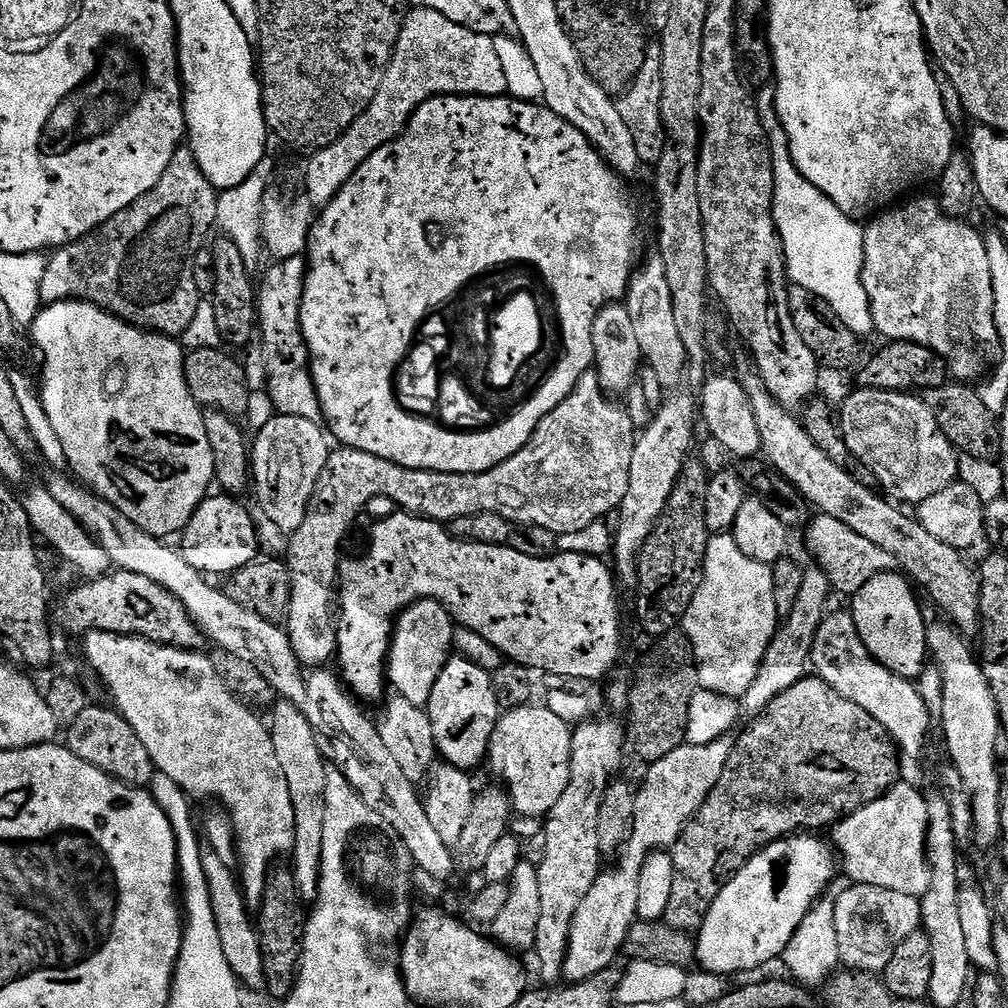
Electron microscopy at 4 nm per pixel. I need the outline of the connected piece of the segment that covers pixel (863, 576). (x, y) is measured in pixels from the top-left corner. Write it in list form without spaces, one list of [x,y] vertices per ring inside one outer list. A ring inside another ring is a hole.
[[[816,514],[807,521],[808,548],[816,555],[815,563],[828,576],[828,583],[833,589],[840,592],[854,594],[870,582],[872,576],[877,576],[883,572],[891,572],[897,567],[896,559],[882,546],[874,546],[874,542],[869,542],[867,538],[862,538],[862,534],[854,534],[850,526],[838,522],[838,518],[830,518],[823,514]]]

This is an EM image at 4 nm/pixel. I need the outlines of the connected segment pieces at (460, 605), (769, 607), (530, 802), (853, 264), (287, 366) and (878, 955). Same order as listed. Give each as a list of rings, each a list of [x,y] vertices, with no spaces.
[[[396,510],[393,513],[393,516],[388,516],[385,520],[380,520],[373,526],[372,533],[368,536],[368,549],[365,550],[364,556],[345,555],[340,561],[336,656],[338,657],[338,661],[340,660],[340,668],[338,667],[339,675],[353,696],[364,701],[376,700],[380,695],[382,695],[381,697],[385,695],[388,647],[392,640],[394,621],[405,608],[409,608],[410,605],[419,600],[438,601],[441,606],[448,609],[453,621],[459,627],[474,630],[474,634],[482,634],[486,638],[486,642],[490,642],[490,646],[498,649],[511,663],[522,664],[525,668],[533,669],[540,674],[549,672],[550,674],[564,675],[572,682],[574,680],[600,679],[603,681],[609,675],[607,672],[619,662],[620,643],[623,642],[624,636],[620,633],[620,608],[616,605],[618,584],[614,579],[613,569],[609,565],[607,568],[604,565],[607,563],[601,557],[560,552],[545,560],[542,558],[530,558],[526,554],[518,554],[518,550],[502,544],[490,546],[489,544],[472,544],[468,540],[456,540],[449,534],[447,527],[443,523],[434,520],[425,520],[423,516],[413,516],[403,510]]]
[[[731,534],[709,539],[704,574],[682,621],[700,670],[700,688],[739,698],[750,690],[778,627],[772,569],[738,550]]]
[[[529,706],[526,708],[514,708],[505,711],[496,723],[496,729],[492,735],[492,741],[488,747],[486,757],[487,767],[492,767],[492,772],[496,776],[504,779],[503,787],[506,795],[512,802],[513,813],[520,816],[540,816],[547,817],[549,810],[562,798],[562,790],[570,782],[570,754],[572,753],[573,729],[558,718],[557,714],[552,714],[547,706]]]
[[[772,90],[759,93],[756,96],[758,106],[758,118],[762,118],[762,126],[768,135],[768,145],[772,155],[772,165],[774,166],[774,198],[772,199],[772,213],[776,223],[776,231],[780,233],[780,241],[784,244],[784,263],[788,266],[789,281],[795,287],[805,288],[818,298],[830,302],[834,314],[850,326],[850,330],[857,338],[873,335],[876,332],[872,311],[868,305],[868,295],[862,282],[862,270],[864,269],[864,228],[861,227],[853,217],[847,216],[841,208],[834,206],[822,190],[818,190],[806,177],[797,170],[792,161],[790,146],[786,138],[786,130],[778,118],[776,109],[776,93]]]
[[[295,256],[285,260],[269,263],[268,273],[264,281],[258,284],[258,336],[264,339],[264,372],[268,375],[266,391],[274,402],[277,413],[282,416],[306,418],[306,422],[320,424],[320,403],[316,387],[312,381],[312,369],[308,358],[308,344],[302,334],[300,311],[302,310],[302,294],[304,293],[304,277],[308,274],[308,261],[304,256]]]
[[[852,884],[836,896],[834,926],[838,929],[841,965],[854,972],[880,974],[900,943],[921,927],[920,902],[910,894],[898,894],[898,890]]]

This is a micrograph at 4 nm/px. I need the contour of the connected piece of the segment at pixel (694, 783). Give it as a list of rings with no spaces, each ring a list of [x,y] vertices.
[[[731,735],[718,738],[709,744],[689,744],[685,742],[674,754],[666,754],[666,758],[651,761],[647,765],[648,773],[644,781],[638,784],[636,801],[634,802],[634,830],[626,842],[626,846],[620,849],[617,862],[613,868],[605,867],[600,877],[594,882],[590,894],[582,898],[582,906],[578,906],[578,914],[574,914],[574,922],[570,926],[570,938],[568,939],[568,953],[564,958],[565,981],[577,984],[583,980],[589,980],[594,974],[613,967],[617,963],[616,955],[621,955],[621,948],[626,942],[627,931],[638,919],[638,878],[642,874],[642,866],[646,858],[654,852],[663,852],[671,849],[672,845],[682,834],[682,830],[694,818],[694,814],[706,802],[710,790],[722,778],[722,770],[732,753],[734,743]]]

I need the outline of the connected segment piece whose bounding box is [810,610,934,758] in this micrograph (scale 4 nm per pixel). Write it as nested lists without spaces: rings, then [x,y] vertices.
[[[832,610],[825,615],[822,626],[818,626],[818,634],[814,634],[810,668],[826,686],[834,686],[834,690],[838,690],[842,698],[850,698],[854,706],[862,706],[874,722],[882,722],[905,757],[923,757],[928,731],[934,728],[934,718],[928,712],[926,702],[922,702],[919,687],[874,659],[858,634],[851,611]]]

